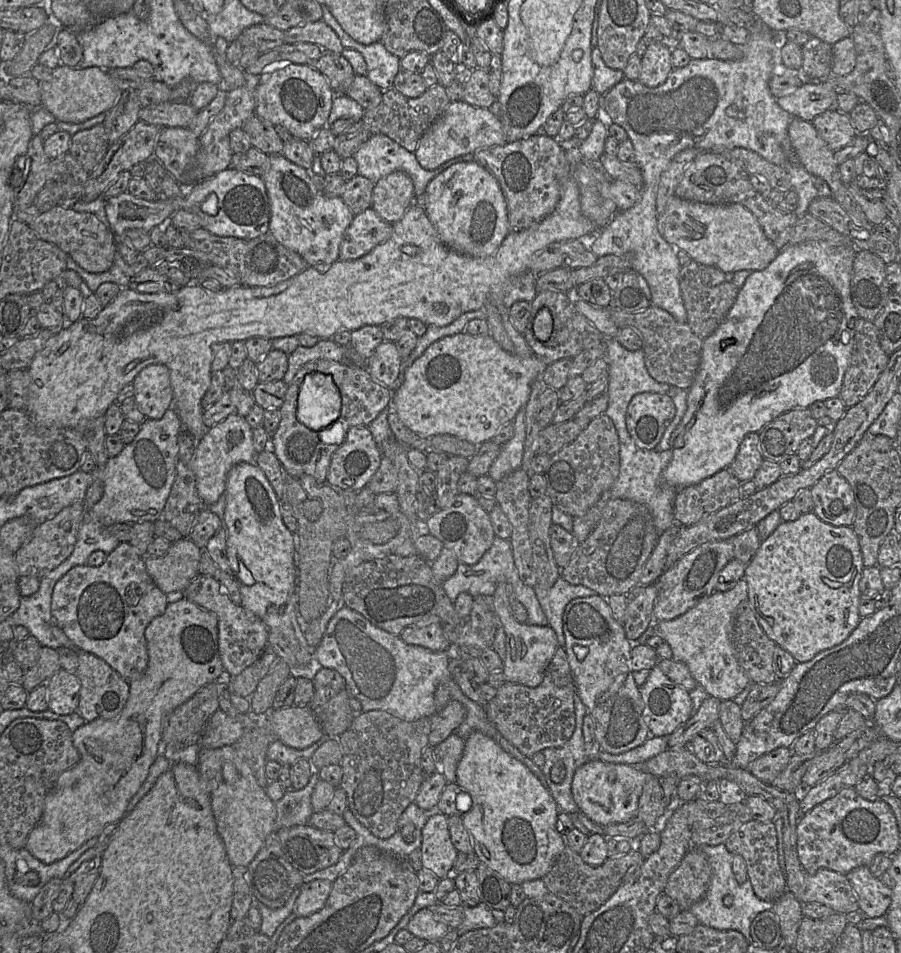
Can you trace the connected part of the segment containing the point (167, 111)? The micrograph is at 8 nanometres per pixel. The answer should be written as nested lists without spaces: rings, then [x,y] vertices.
[[[163,102],[142,108],[139,118],[148,124],[165,127],[188,128],[198,111],[189,103]]]

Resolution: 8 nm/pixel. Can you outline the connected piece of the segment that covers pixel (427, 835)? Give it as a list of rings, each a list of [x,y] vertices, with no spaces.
[[[443,813],[429,816],[421,839],[421,864],[439,880],[453,873],[453,866],[458,855],[448,828],[447,816]]]

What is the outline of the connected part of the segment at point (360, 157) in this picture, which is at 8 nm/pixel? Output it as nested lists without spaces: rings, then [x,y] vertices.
[[[384,134],[372,135],[360,146],[360,148],[353,155],[353,158],[357,162],[357,174],[369,179],[374,184],[392,172],[405,172],[413,182],[415,198],[423,196],[429,182],[451,165],[458,162],[475,161],[473,154],[466,154],[464,156],[459,156],[449,160],[434,170],[426,170],[418,163],[414,153],[409,152]]]

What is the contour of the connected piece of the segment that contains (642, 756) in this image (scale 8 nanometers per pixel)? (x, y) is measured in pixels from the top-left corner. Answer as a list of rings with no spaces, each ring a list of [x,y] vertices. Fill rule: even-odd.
[[[649,734],[649,739],[632,750],[621,754],[610,754],[601,750],[598,754],[598,759],[615,764],[628,764],[634,766],[653,758],[667,749],[667,736],[654,737]]]

